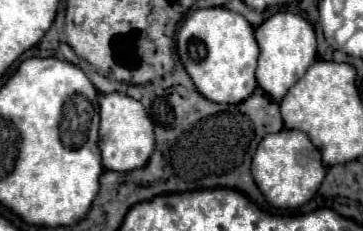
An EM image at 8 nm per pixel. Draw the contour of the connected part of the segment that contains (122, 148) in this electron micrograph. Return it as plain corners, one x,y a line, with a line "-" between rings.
102,94
100,96
100,150
102,164
108,170
128,172
142,168
154,150
154,126
144,106
126,94

